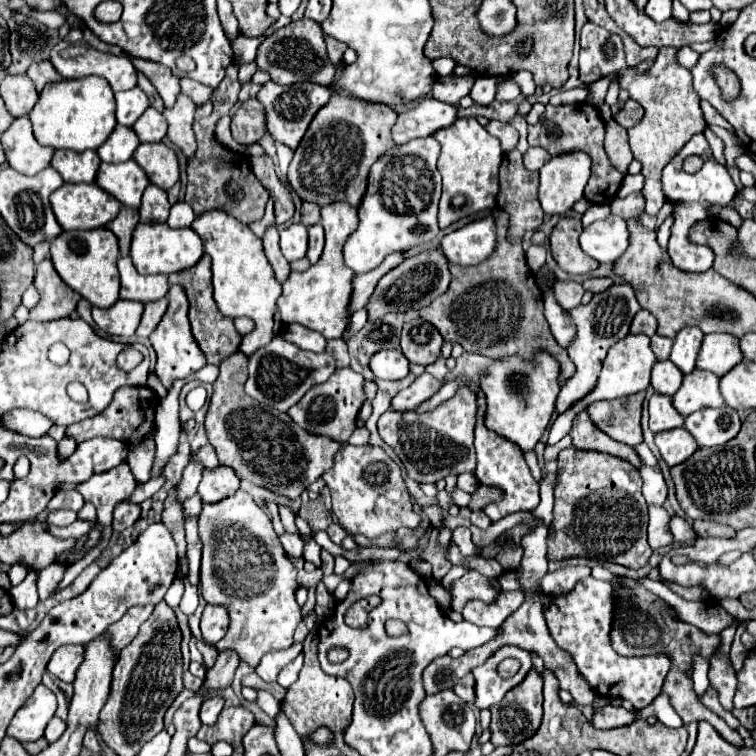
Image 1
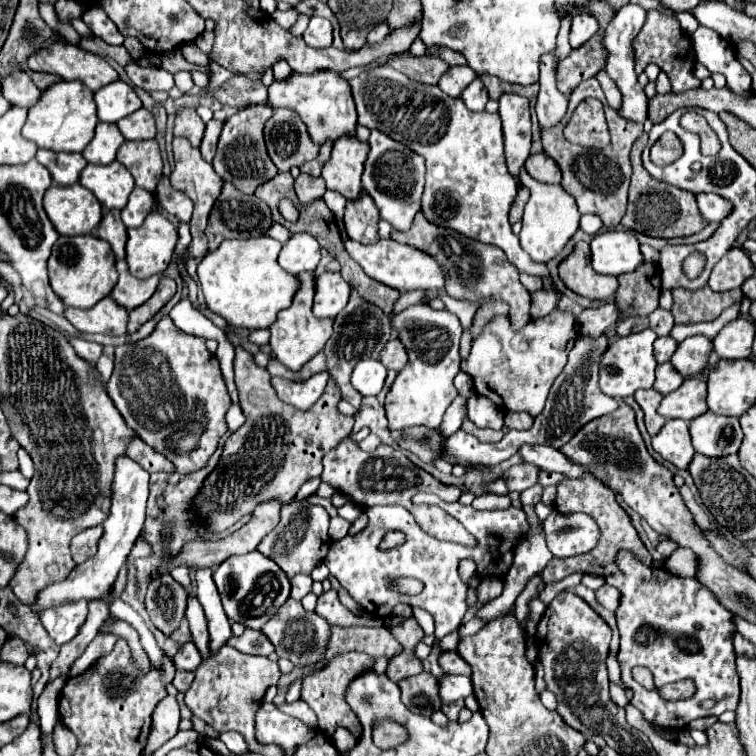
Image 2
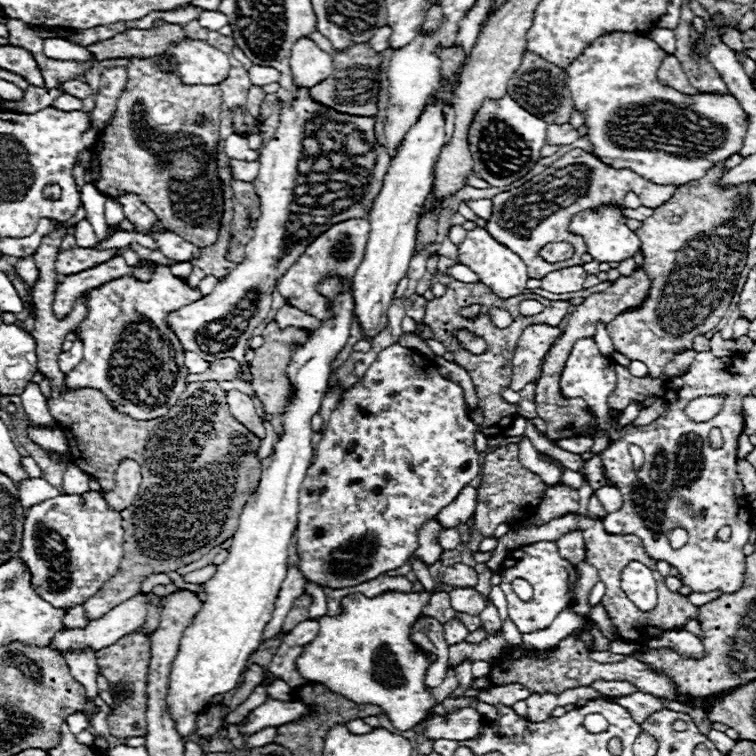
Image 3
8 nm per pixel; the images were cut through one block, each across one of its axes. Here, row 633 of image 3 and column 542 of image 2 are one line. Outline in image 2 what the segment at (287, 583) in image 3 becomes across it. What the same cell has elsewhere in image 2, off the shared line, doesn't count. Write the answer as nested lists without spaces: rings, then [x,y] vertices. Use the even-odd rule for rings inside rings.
[[[382,66],[350,80],[358,122],[364,124],[414,124],[416,130],[390,132],[412,152],[426,160],[426,186],[422,194],[422,212],[428,222],[452,228],[478,242],[494,244],[504,250],[508,262],[530,276],[548,278],[546,264],[526,258],[518,236],[510,230],[508,212],[518,192],[516,178],[508,172],[504,158],[502,120],[498,114],[472,112],[460,98],[446,96],[438,86],[418,84],[402,72]]]

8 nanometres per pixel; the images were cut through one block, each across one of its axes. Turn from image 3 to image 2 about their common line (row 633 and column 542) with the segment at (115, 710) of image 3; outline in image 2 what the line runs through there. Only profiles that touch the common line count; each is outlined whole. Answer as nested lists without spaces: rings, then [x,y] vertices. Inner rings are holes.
[[[590,78],[586,82],[582,82],[572,94],[570,94],[570,104],[568,104],[568,112],[562,120],[560,126],[554,126],[554,130],[550,132],[542,132],[542,144],[544,144],[544,152],[558,162],[560,170],[562,170],[562,188],[574,196],[580,214],[596,214],[600,216],[600,220],[604,222],[606,228],[616,228],[620,226],[622,216],[626,214],[626,200],[628,200],[628,184],[630,184],[630,148],[634,144],[634,140],[642,134],[642,124],[640,122],[630,122],[626,120],[616,108],[608,106],[604,92],[598,84],[596,78]],[[584,98],[600,98],[600,102],[606,108],[606,120],[608,120],[608,128],[610,128],[610,136],[612,142],[608,148],[604,150],[588,150],[588,148],[578,148],[576,144],[570,144],[564,136],[562,136],[562,128],[566,126],[566,122],[570,120],[574,108],[584,100]]]

